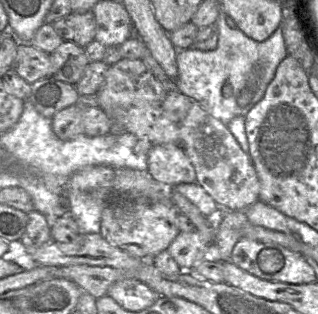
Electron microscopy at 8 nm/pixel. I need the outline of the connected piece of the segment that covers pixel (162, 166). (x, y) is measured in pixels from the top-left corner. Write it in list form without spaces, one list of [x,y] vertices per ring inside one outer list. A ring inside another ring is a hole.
[[[179,144],[154,145],[148,153],[147,171],[168,189],[196,182],[195,169]]]

